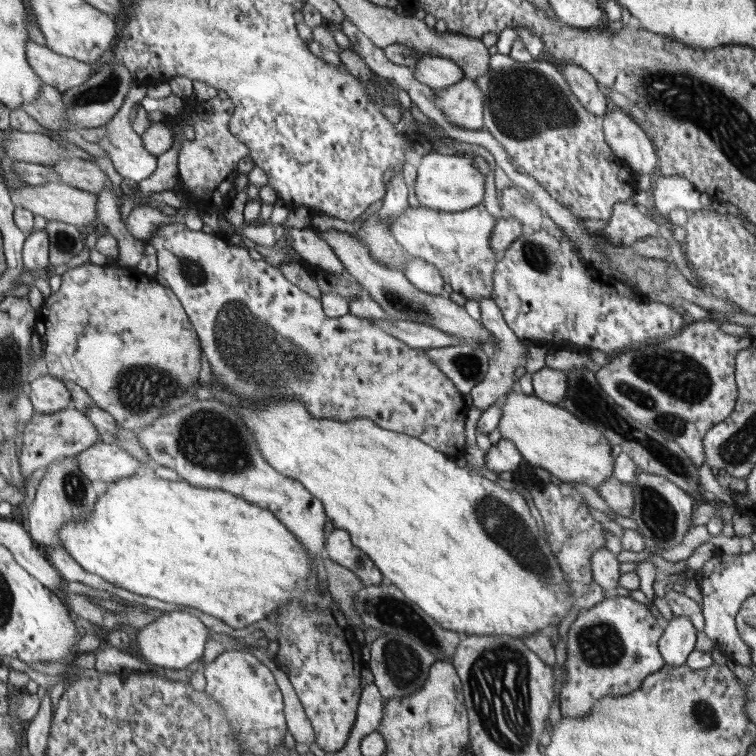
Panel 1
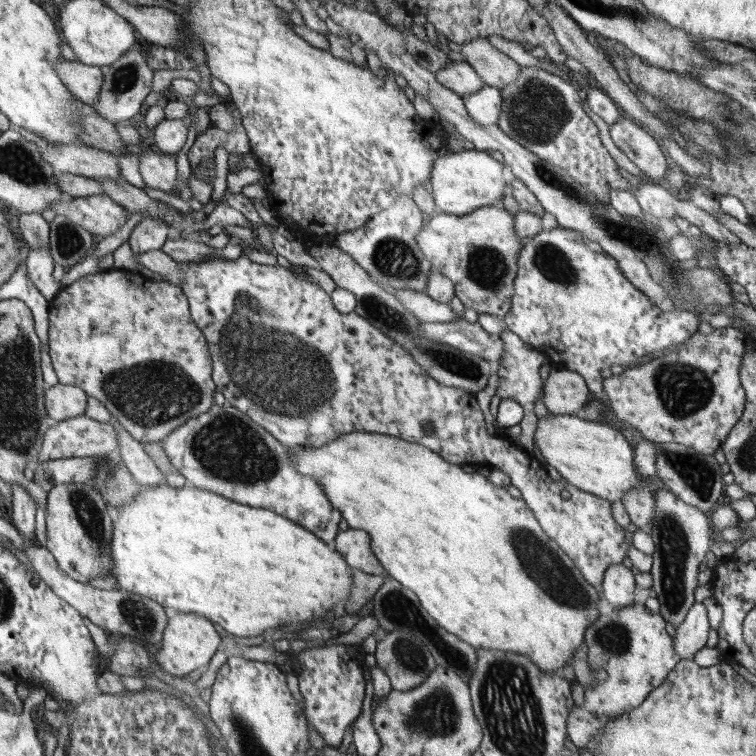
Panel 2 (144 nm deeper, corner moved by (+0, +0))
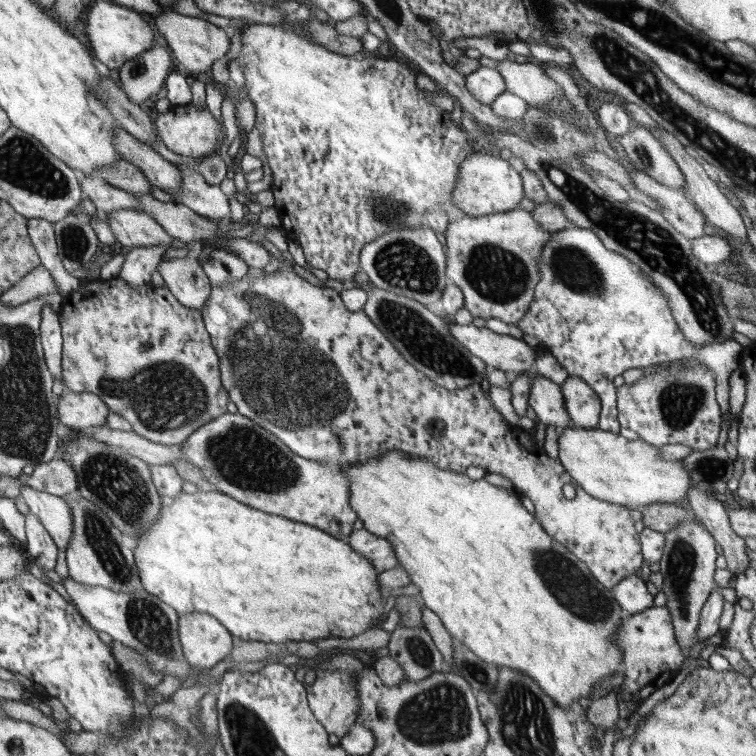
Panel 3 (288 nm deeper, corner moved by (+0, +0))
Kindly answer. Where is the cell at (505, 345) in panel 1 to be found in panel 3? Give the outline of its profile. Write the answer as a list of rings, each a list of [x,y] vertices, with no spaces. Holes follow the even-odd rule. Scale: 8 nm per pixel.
[[[535,374],[529,392],[529,406],[537,414],[537,422],[549,424],[555,428],[569,428],[571,418],[565,410],[565,400],[561,394],[561,386],[549,382],[547,378]]]

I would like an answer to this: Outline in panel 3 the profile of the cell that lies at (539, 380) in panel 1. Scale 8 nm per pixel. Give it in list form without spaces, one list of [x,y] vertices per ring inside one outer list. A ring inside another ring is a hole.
[[[567,376],[565,384],[561,384],[561,394],[565,400],[565,410],[575,428],[597,428],[599,424],[599,396],[579,378]]]

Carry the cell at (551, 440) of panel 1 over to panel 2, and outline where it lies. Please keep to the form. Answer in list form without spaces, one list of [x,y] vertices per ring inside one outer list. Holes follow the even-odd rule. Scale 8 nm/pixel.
[[[547,414],[545,420],[541,420],[541,418],[537,418],[537,420],[539,422],[537,422],[537,430],[535,430],[533,442],[537,442],[537,448],[541,450],[541,456],[547,460],[547,464],[553,466],[561,474],[561,478],[565,482],[575,486],[575,490],[583,490],[587,494],[595,494],[595,496],[603,498],[605,502],[613,504],[613,502],[621,502],[625,492],[629,492],[631,488],[641,488],[641,486],[647,486],[649,490],[665,488],[661,478],[657,478],[657,476],[649,476],[649,478],[641,478],[639,476],[639,472],[635,468],[635,462],[633,462],[635,448],[615,428],[599,424],[599,422],[587,422],[581,416],[569,416],[569,414],[553,414],[553,418],[549,418],[549,414]]]

